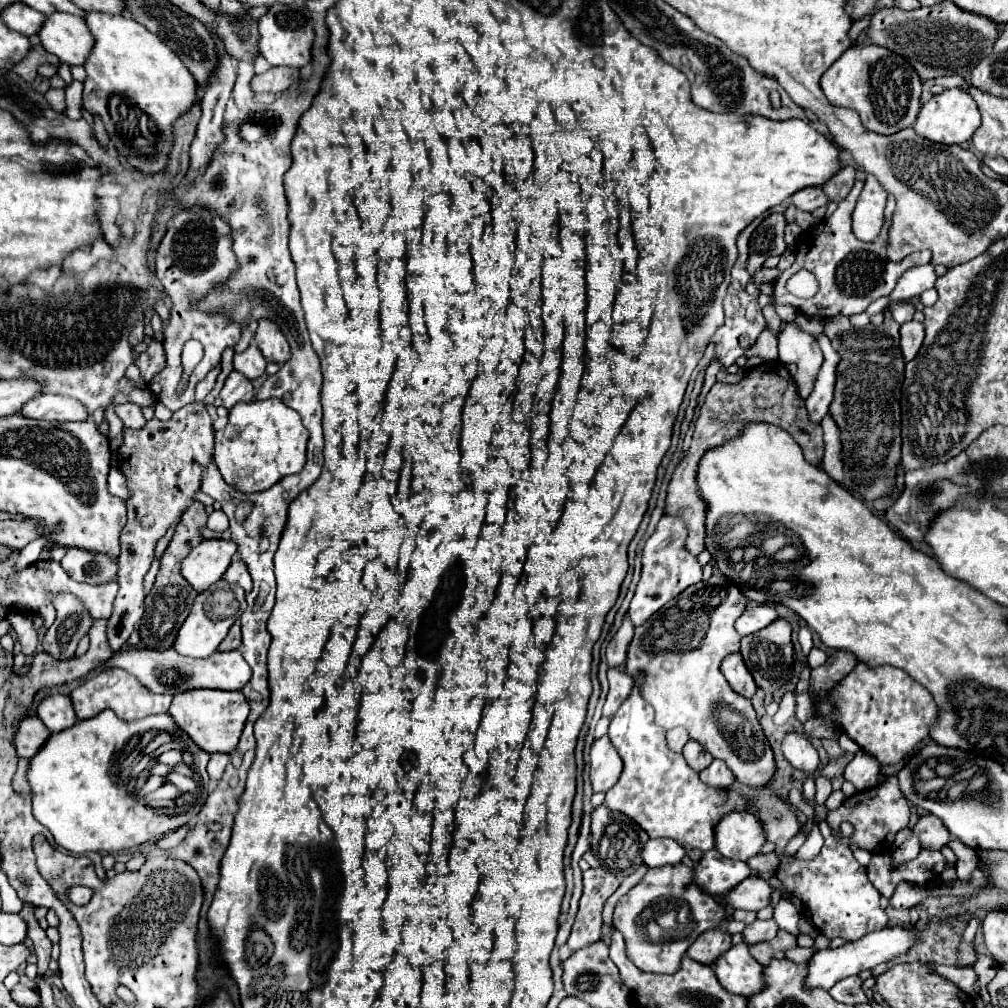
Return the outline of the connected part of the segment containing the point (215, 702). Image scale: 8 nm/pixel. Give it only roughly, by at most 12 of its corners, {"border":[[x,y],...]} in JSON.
{"border":[[240,691],[176,693],[168,713],[208,753],[230,753],[244,729]]}

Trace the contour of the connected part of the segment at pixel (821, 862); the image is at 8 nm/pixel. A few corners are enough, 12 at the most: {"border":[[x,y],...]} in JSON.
{"border":[[826,821],[814,859],[778,877],[828,939],[856,941],[890,917],[848,837]]}

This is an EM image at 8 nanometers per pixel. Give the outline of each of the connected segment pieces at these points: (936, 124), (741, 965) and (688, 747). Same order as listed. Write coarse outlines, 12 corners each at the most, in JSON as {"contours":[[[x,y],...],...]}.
{"contours":[[[944,89],[922,105],[918,135],[962,145],[980,127],[964,89]],[[734,945],[712,965],[726,991],[750,997],[766,987],[764,967]],[[688,741],[682,755],[698,773],[712,763],[700,743]]]}

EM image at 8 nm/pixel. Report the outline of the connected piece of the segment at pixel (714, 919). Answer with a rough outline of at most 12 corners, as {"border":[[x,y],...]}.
{"border":[[692,867],[648,869],[614,927],[640,971],[672,975],[726,909]]}

